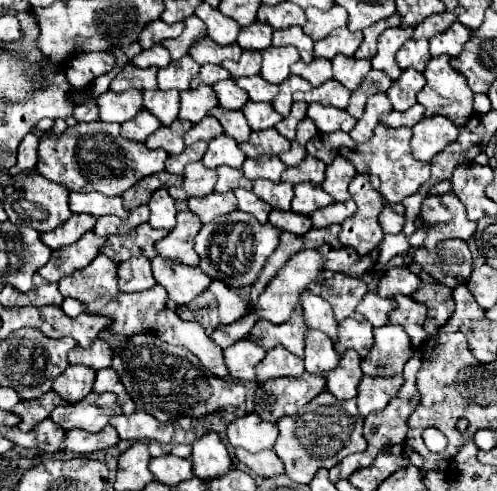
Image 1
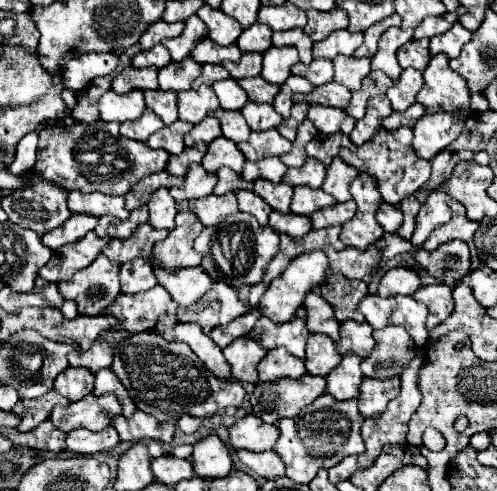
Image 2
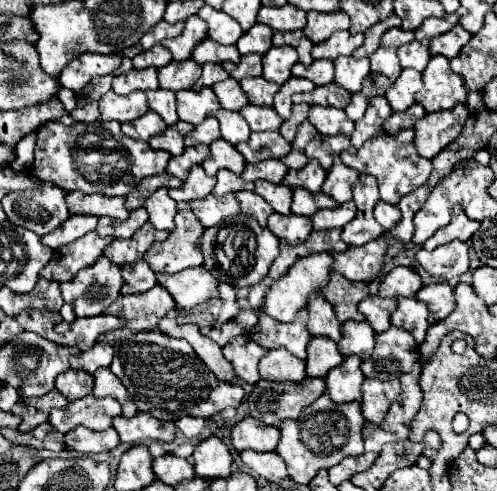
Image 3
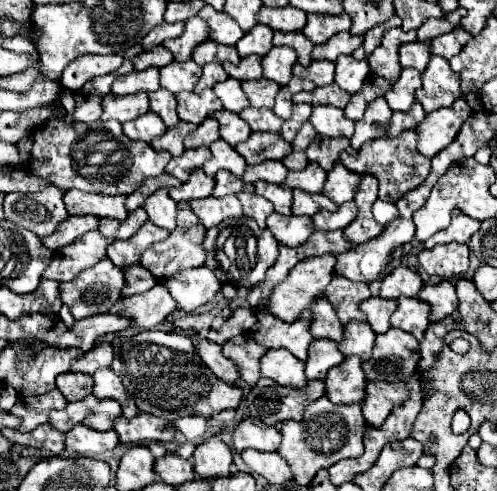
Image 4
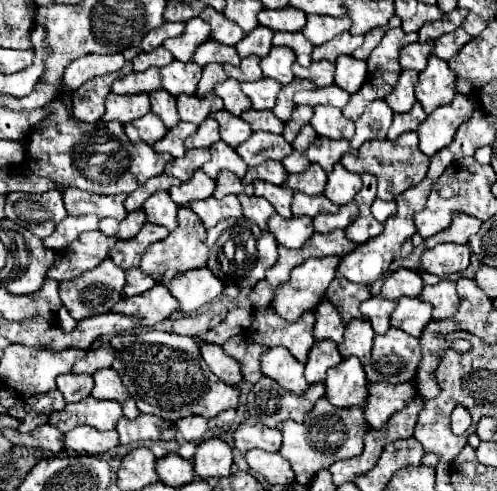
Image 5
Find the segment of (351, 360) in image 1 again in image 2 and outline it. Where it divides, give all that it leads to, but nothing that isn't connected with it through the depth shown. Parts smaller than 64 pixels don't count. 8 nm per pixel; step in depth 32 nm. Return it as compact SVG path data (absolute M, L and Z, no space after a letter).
M348 354L326 376L326 392L332 394L334 400L344 402L360 396L360 384L364 380L364 374L360 372L360 362L360 356Z

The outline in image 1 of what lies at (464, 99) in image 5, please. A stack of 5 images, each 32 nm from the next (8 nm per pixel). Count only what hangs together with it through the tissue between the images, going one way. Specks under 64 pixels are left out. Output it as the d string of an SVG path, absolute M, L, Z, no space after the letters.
M426 116L412 128L412 132L412 154L416 154L418 160L430 162L458 138L460 126L456 126L448 116Z

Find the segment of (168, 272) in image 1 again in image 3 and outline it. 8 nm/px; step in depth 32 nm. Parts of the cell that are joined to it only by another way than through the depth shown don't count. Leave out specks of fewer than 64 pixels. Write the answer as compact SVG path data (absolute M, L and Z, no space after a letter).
M204 266L188 268L176 276L158 276L158 282L172 294L178 308L192 310L212 298L218 280Z

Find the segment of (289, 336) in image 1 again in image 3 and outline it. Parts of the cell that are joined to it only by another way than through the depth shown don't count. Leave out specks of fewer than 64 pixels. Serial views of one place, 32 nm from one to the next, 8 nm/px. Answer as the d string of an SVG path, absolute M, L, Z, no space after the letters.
M300 310L294 322L284 324L262 312L256 326L250 330L250 338L268 350L284 346L296 358L306 360L306 346L312 338L306 328L306 316L308 312Z

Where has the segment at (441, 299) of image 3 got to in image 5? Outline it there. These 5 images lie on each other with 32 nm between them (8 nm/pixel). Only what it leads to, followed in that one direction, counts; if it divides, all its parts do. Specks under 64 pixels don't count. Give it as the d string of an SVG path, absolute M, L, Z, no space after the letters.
M448 278L440 280L434 286L424 286L420 300L430 302L434 306L434 310L432 310L434 320L444 320L448 316L454 316L460 306L460 296L456 292L456 284Z

